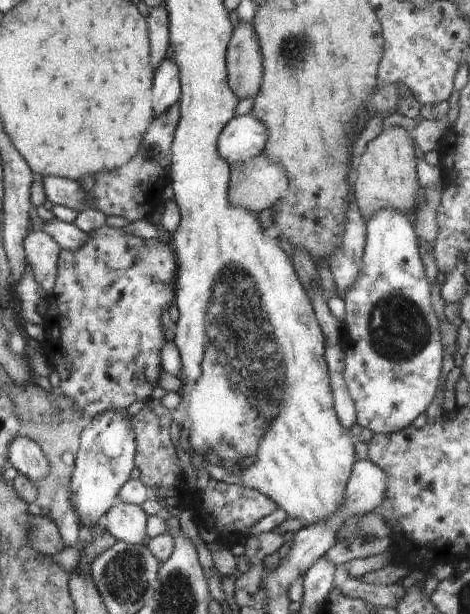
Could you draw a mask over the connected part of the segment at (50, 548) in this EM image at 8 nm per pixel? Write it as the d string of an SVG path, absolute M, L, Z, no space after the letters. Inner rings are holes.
M48 514L31 515L31 533L27 545L31 545L39 553L47 553L48 556L57 555L66 547L57 524Z

